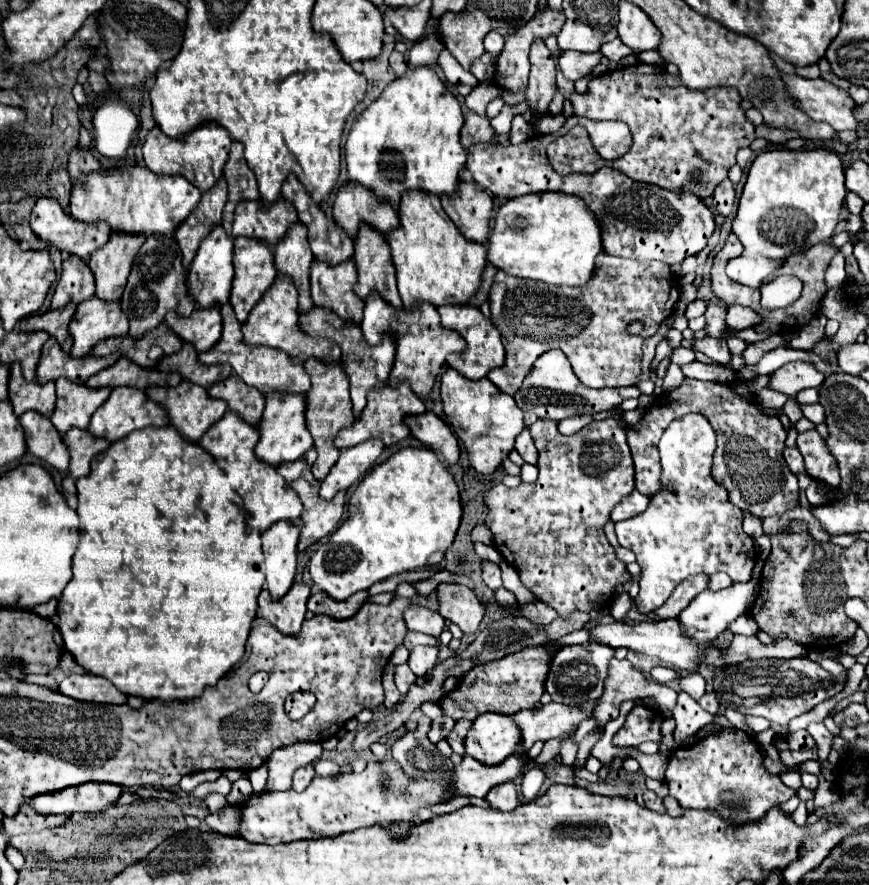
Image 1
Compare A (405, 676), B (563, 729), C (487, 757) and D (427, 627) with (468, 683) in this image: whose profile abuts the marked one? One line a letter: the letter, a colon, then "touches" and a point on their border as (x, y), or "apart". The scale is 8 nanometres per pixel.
A: apart
B: touches (523, 709)
C: touches (492, 712)
D: apart

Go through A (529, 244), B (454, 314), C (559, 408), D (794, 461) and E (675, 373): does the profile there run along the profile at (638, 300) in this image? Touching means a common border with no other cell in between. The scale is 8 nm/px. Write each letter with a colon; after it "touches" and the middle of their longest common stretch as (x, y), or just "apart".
A: touches (554, 284)
B: touches (502, 343)
C: touches (572, 371)
D: apart
E: apart

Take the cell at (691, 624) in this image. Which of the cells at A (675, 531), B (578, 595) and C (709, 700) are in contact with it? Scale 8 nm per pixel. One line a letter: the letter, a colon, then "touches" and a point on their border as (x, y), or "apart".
A: touches (741, 582)
B: apart
C: apart

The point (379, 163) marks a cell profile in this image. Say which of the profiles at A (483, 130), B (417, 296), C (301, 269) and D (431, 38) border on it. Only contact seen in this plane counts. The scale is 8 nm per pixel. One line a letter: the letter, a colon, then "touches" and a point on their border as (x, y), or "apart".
A: touches (459, 136)
B: touches (421, 190)
C: apart
D: touches (422, 66)

